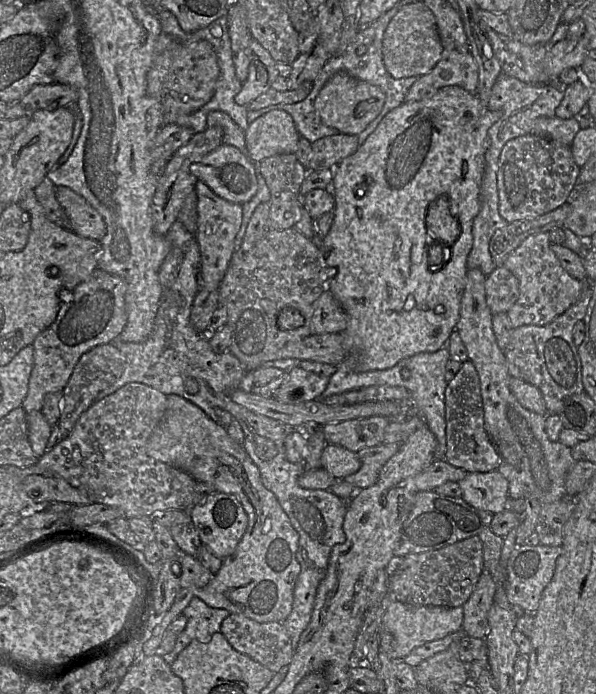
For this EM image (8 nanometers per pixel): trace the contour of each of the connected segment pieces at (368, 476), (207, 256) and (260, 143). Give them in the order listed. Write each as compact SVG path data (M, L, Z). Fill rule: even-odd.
M402 443L379 444L374 447L363 448L357 452L361 466L353 474L339 481L351 484L357 489L364 489L373 485L384 464L399 450Z
M199 180L195 184L195 192L198 214L196 241L201 257L202 287L200 288L218 290L234 253L235 238L242 222L242 205L218 197L204 182Z
M273 110L249 123L244 138L245 155L255 163L271 156L293 153L299 135L287 114Z

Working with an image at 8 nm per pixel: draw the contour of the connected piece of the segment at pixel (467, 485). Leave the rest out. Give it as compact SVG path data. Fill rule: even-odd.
M498 471L465 473L456 484L458 497L469 506L484 512L504 510L508 499L508 482Z

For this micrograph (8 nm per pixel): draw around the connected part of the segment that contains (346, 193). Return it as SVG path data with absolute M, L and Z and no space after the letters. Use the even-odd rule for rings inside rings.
M447 87L434 95L414 102L401 102L387 112L375 129L362 144L346 158L342 159L331 171L329 191L333 199L331 218L324 236L317 241L322 270L326 273L326 289L340 306L346 319L346 328L342 332L346 369L353 372L369 372L392 368L399 361L423 352L435 352L444 347L450 333L454 331L459 319L459 301L464 287L464 278L468 268L466 258L471 247L471 222L477 211L480 189L485 170L485 134L488 125L488 111L474 93L468 93L456 87ZM440 197L447 197L450 214L456 221L456 235L453 241L442 247L441 261L437 254L429 254L427 249L437 243L426 236L426 216L430 206Z

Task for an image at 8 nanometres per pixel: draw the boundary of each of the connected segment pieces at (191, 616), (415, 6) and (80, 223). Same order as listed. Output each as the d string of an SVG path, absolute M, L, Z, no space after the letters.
M190 599L180 614L185 618L186 623L176 635L171 651L161 656L167 664L189 643L204 640L215 633L217 624L224 617L225 612L206 606L198 599Z
M422 1L403 5L390 19L383 33L383 64L394 79L417 78L428 73L440 59L443 49L435 17Z
M58 186L56 197L68 217L71 231L97 241L105 236L102 216L81 195L66 186Z

